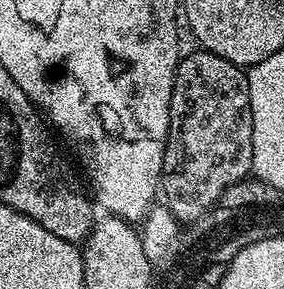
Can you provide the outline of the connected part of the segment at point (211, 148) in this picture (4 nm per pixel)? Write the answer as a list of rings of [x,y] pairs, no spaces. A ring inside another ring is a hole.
[[[195,49],[192,55],[184,54],[175,71],[173,93],[169,105],[169,133],[163,154],[163,177],[161,195],[165,206],[173,217],[183,225],[200,222],[195,211],[207,211],[214,203],[218,204],[223,195],[237,181],[252,174],[253,161],[253,117],[249,101],[249,81],[247,71],[235,63],[217,57],[211,51]]]

